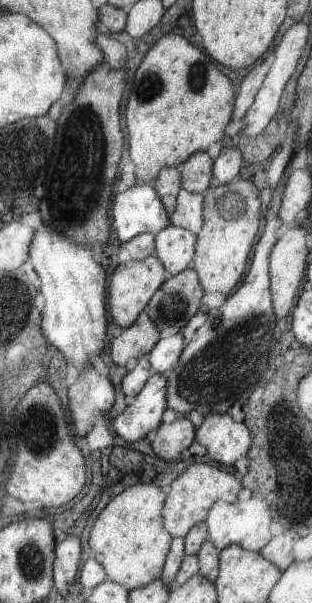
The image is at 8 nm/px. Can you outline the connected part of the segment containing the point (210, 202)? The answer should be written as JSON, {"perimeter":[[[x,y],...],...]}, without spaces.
{"perimeter":[[[223,148],[221,156],[215,160],[215,182],[205,194],[205,226],[199,234],[199,250],[193,270],[199,272],[205,294],[219,292],[229,298],[239,284],[247,278],[249,260],[257,234],[261,230],[263,204],[259,200],[261,190],[247,178],[243,178],[245,154],[239,148]]]}

